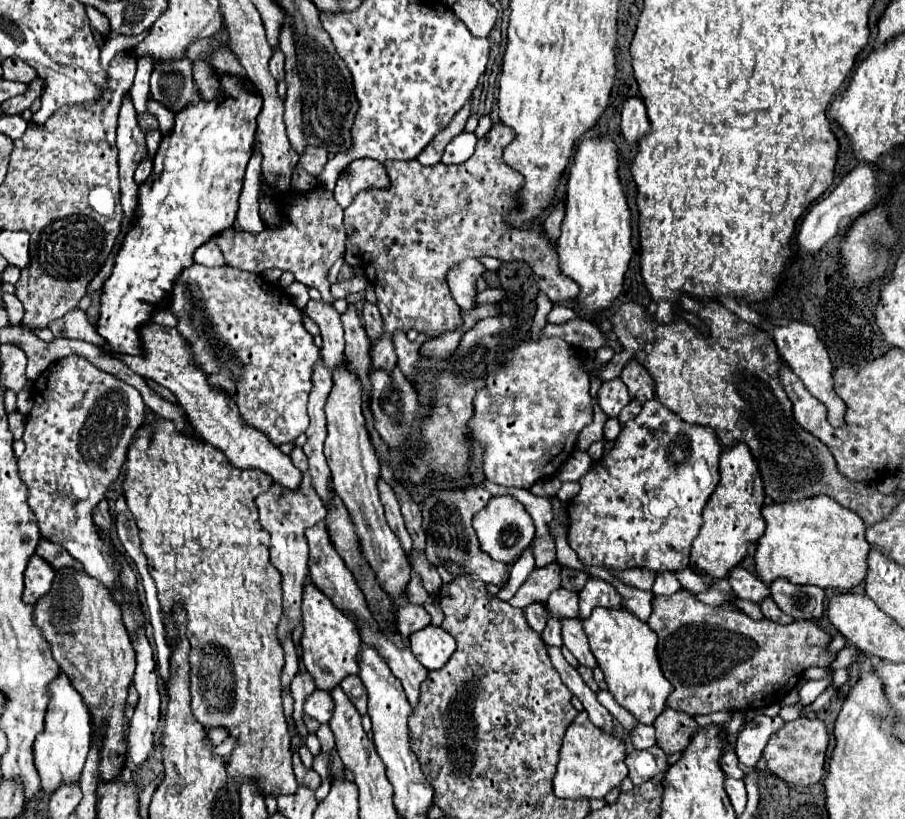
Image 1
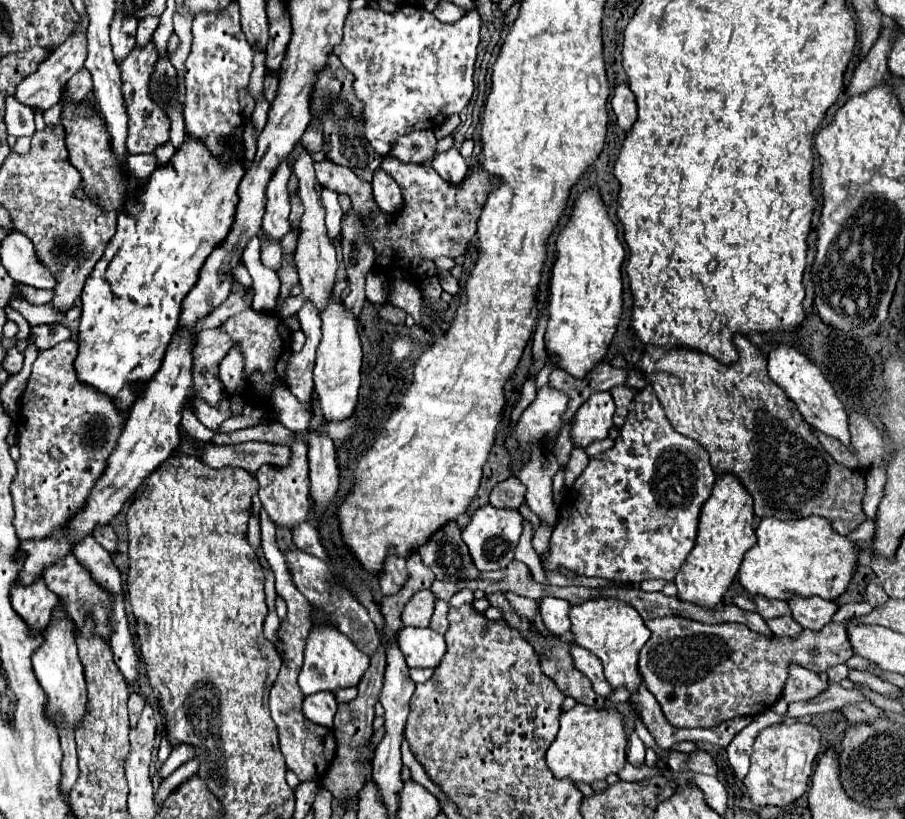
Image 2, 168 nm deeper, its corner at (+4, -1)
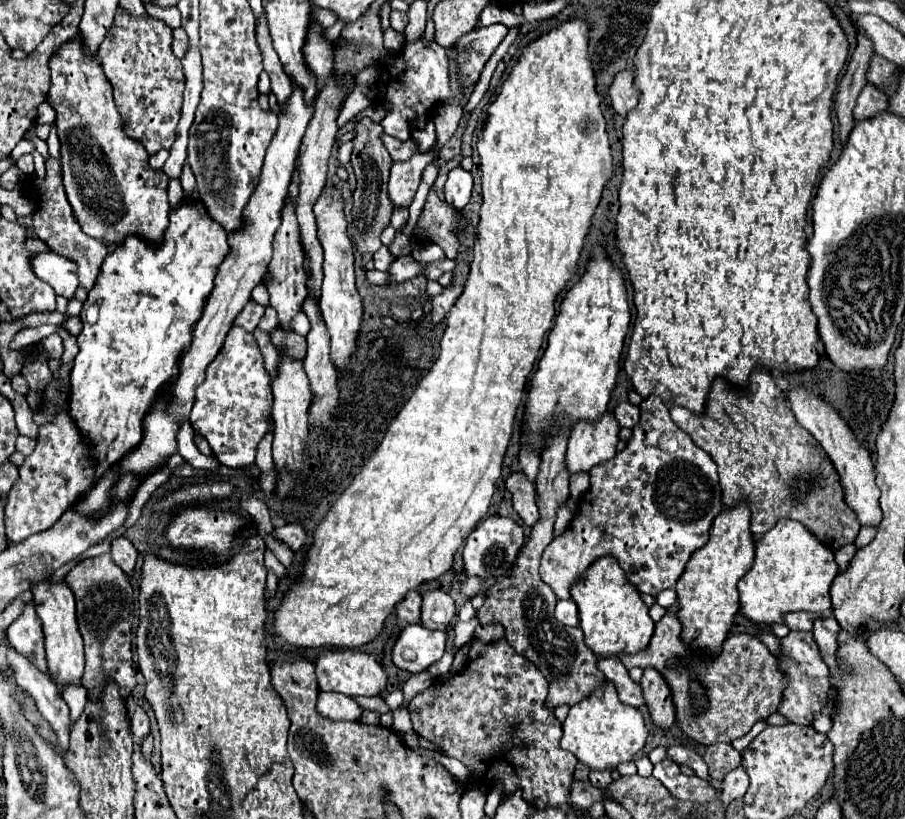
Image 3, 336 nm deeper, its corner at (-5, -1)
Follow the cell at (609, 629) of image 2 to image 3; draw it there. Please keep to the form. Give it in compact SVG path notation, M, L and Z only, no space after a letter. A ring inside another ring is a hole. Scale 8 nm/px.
M602 557L594 561L590 571L584 571L584 577L570 587L572 599L578 605L580 627L584 631L586 645L604 657L612 657L618 653L638 653L646 649L652 633L654 621L644 607L640 591L624 577L616 557ZM620 577L620 579L614 579Z

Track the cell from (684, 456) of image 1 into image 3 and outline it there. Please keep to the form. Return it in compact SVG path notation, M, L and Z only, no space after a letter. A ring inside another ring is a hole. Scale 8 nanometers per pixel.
M650 395L650 399L644 399L640 405L640 421L632 429L632 437L626 443L626 449L610 459L610 463L602 463L602 467L594 467L594 471L590 471L590 489L578 501L578 505L580 511L570 521L570 527L560 537L556 537L542 555L542 581L552 587L558 599L570 599L570 585L596 559L614 555L620 567L626 571L630 583L634 583L642 593L656 597L660 591L672 589L676 585L676 581L684 573L690 555L706 545L712 521L722 511L722 491L718 485L714 461L700 447L694 447L692 439L674 425L674 421L670 419L670 411L662 403L662 399ZM660 435L674 435L678 449L660 449Z

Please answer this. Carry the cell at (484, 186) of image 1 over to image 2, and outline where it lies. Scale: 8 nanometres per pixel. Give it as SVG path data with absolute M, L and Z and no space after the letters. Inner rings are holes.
M391 155L383 157L380 167L397 181L403 193L403 207L395 213L381 211L373 199L371 185L359 179L349 167L325 159L321 163L315 163L315 173L317 181L323 187L351 197L353 211L361 217L363 233L369 237L375 249L375 269L379 269L387 281L407 279L419 283L421 279L417 275L417 269L423 261L433 261L441 255L459 257L475 243L477 221L481 217L483 205L489 193L499 187L501 179L481 169L481 163L477 163L459 185L445 181L431 165L403 163Z

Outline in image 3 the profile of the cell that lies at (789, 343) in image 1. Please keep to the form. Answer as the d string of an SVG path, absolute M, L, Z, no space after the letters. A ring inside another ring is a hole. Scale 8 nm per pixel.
M796 387L790 391L790 409L796 415L798 423L810 431L810 435L818 441L818 445L826 451L828 459L832 461L836 473L840 475L844 501L856 513L858 523L878 527L882 521L882 511L878 503L880 491L874 483L874 477L876 477L874 463L870 461L868 451L854 439L854 435L850 435L850 427L846 425L846 421L840 419L834 407L830 407L824 399L814 399L814 395L810 395L810 391L804 387Z

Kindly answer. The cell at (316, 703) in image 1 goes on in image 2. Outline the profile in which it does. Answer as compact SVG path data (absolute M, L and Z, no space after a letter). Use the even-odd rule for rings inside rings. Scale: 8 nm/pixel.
M321 691L305 697L303 713L309 721L323 725L327 729L333 727L333 717L337 713L337 699L331 691Z

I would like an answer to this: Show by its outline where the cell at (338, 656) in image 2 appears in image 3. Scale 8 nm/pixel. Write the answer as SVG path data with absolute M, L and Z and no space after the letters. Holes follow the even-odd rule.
M350 649L324 651L316 661L316 675L318 675L320 691L338 691L350 697L360 697L360 695L376 697L376 695L382 695L388 685L388 677L384 669L372 655L364 651L350 651Z

